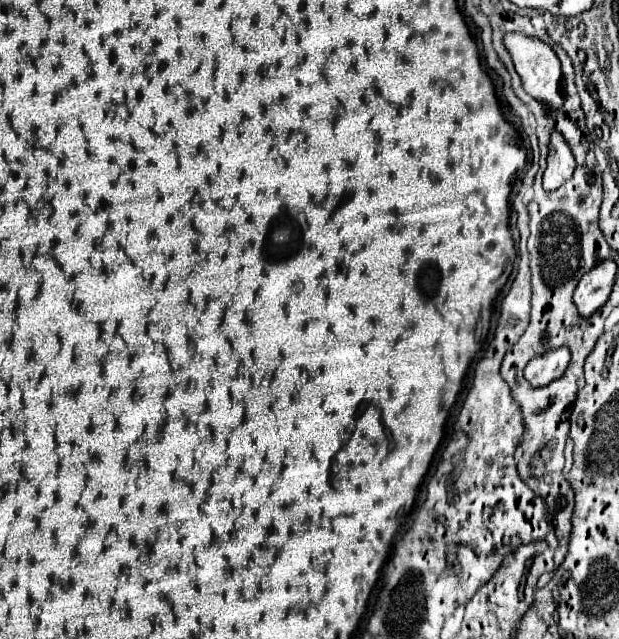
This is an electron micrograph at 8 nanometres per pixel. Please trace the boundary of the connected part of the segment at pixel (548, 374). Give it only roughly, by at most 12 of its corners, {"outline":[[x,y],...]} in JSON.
{"outline":[[568,348],[528,362],[524,378],[532,388],[546,386],[566,372]]}

